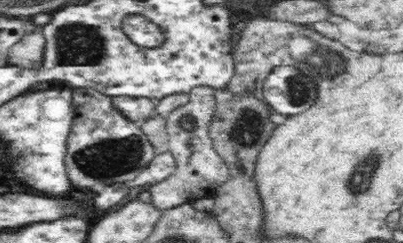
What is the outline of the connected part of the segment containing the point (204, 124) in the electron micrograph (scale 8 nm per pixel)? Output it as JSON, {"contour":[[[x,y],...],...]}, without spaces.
{"contour":[[[209,85],[195,87],[189,93],[188,105],[172,111],[166,118],[168,152],[174,157],[176,172],[164,181],[156,182],[148,187],[153,205],[161,211],[188,204],[202,197],[213,197],[217,187],[229,179],[229,168],[215,150],[214,140],[210,138],[210,125],[218,109],[215,95],[218,90]]]}

